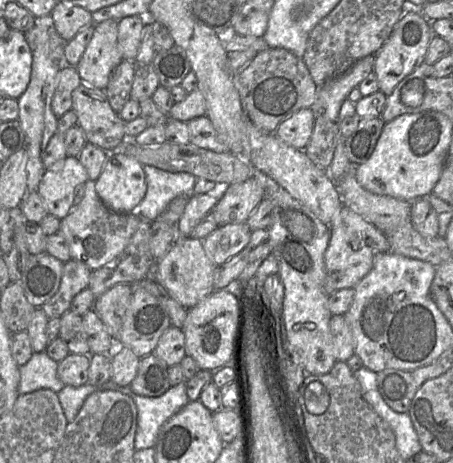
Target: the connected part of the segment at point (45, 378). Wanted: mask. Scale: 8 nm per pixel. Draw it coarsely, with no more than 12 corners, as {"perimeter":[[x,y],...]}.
{"perimeter":[[33,352],[19,367],[19,395],[65,386],[58,363]]}

